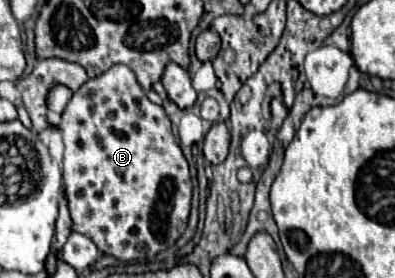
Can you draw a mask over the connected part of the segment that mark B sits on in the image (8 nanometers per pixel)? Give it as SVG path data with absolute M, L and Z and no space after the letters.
M128 65L110 67L104 75L88 79L64 109L60 133L66 145L62 171L74 231L88 235L102 253L122 261L154 257L176 243L190 215L192 181L188 163L172 135L164 109L150 103Z

